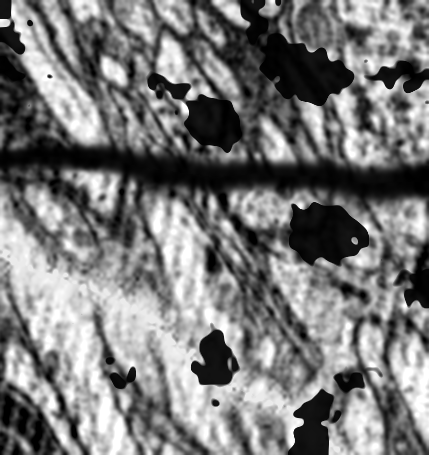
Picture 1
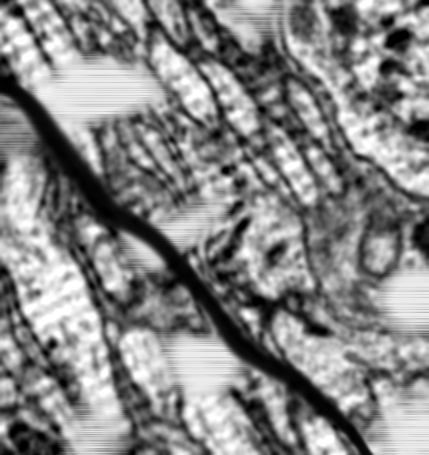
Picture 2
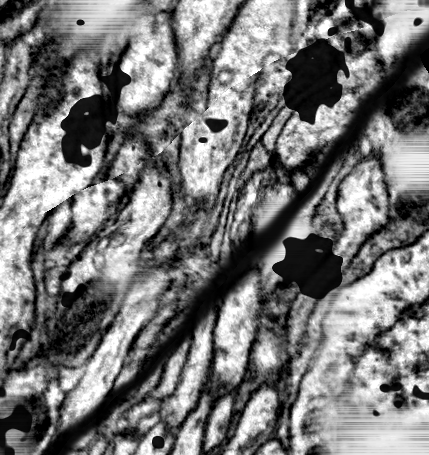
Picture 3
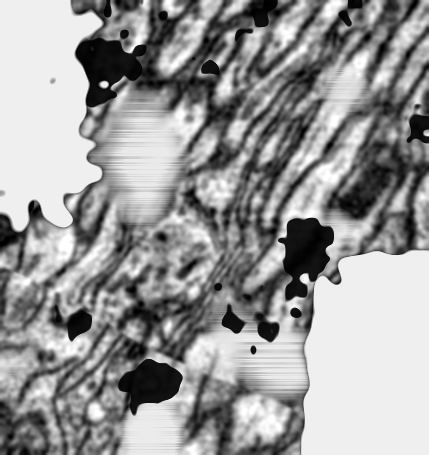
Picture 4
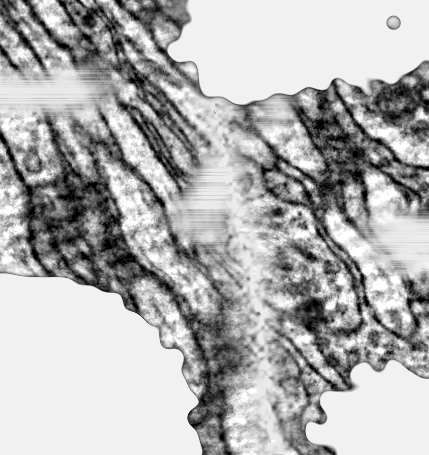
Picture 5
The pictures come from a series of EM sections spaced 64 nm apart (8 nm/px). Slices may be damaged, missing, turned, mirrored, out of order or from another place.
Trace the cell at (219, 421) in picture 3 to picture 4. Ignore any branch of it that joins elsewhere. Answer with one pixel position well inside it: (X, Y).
(218, 56)

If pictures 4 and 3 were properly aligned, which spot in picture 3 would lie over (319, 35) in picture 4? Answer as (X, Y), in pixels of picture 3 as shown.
(122, 437)

